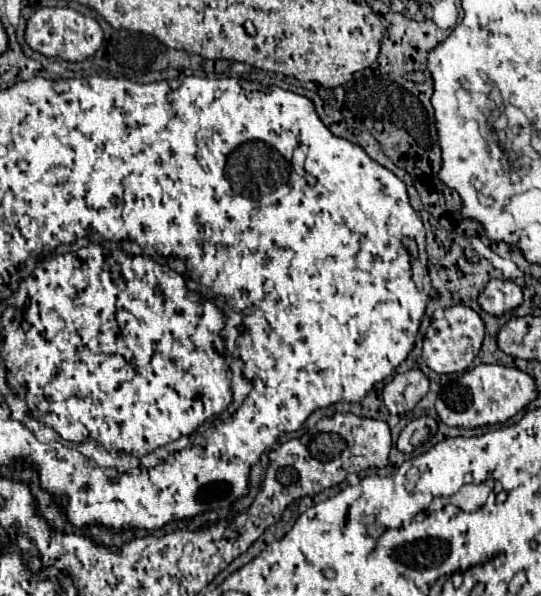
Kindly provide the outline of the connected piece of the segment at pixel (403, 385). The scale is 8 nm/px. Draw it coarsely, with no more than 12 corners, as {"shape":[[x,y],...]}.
{"shape":[[422,370],[394,374],[382,390],[390,414],[410,412],[428,392]]}

